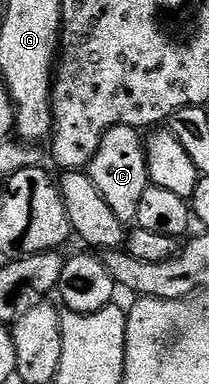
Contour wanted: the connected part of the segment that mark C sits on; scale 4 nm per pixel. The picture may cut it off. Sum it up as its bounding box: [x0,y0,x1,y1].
[87,125,150,223]

